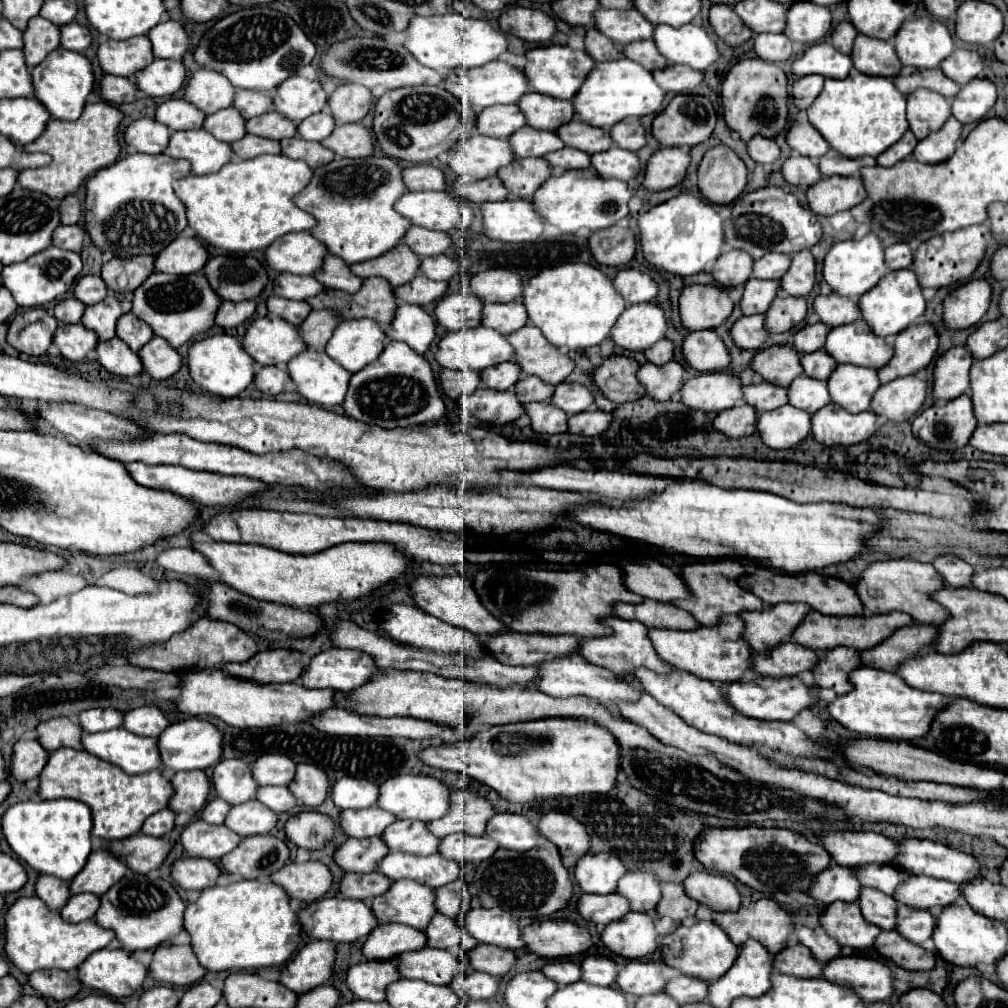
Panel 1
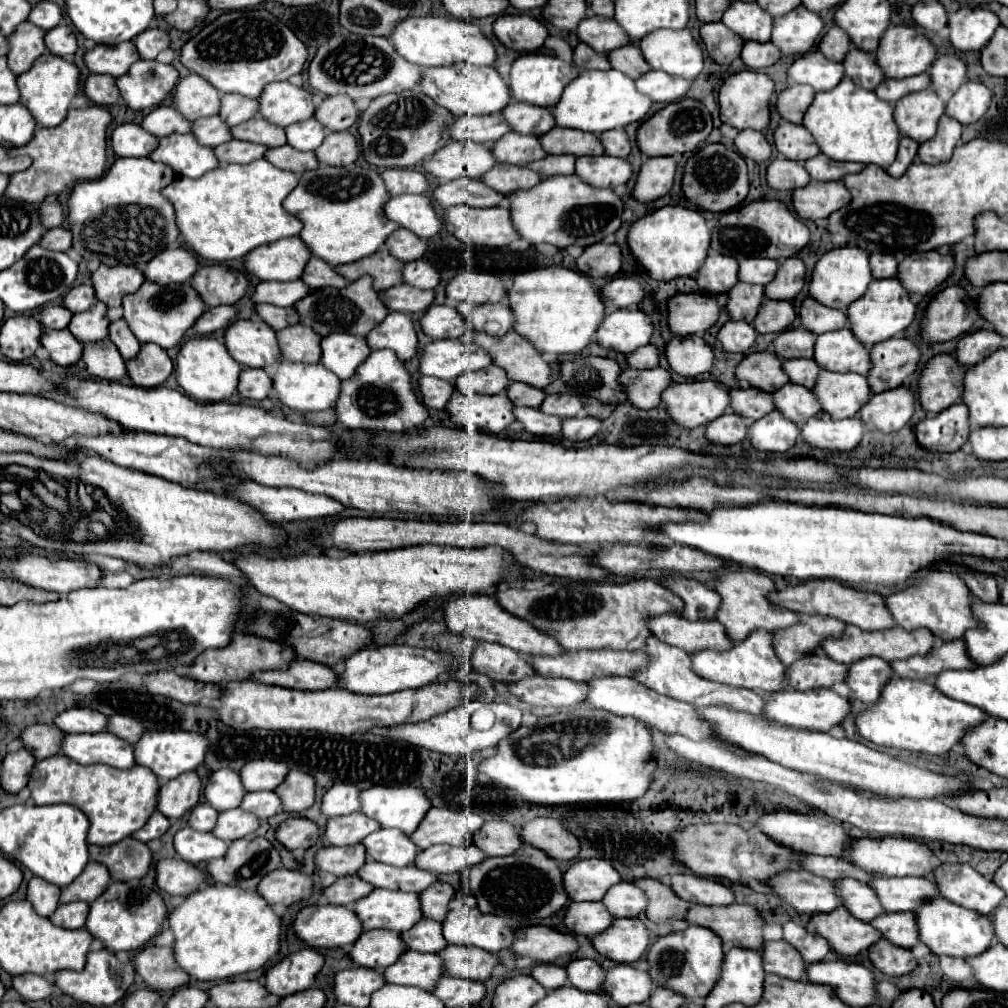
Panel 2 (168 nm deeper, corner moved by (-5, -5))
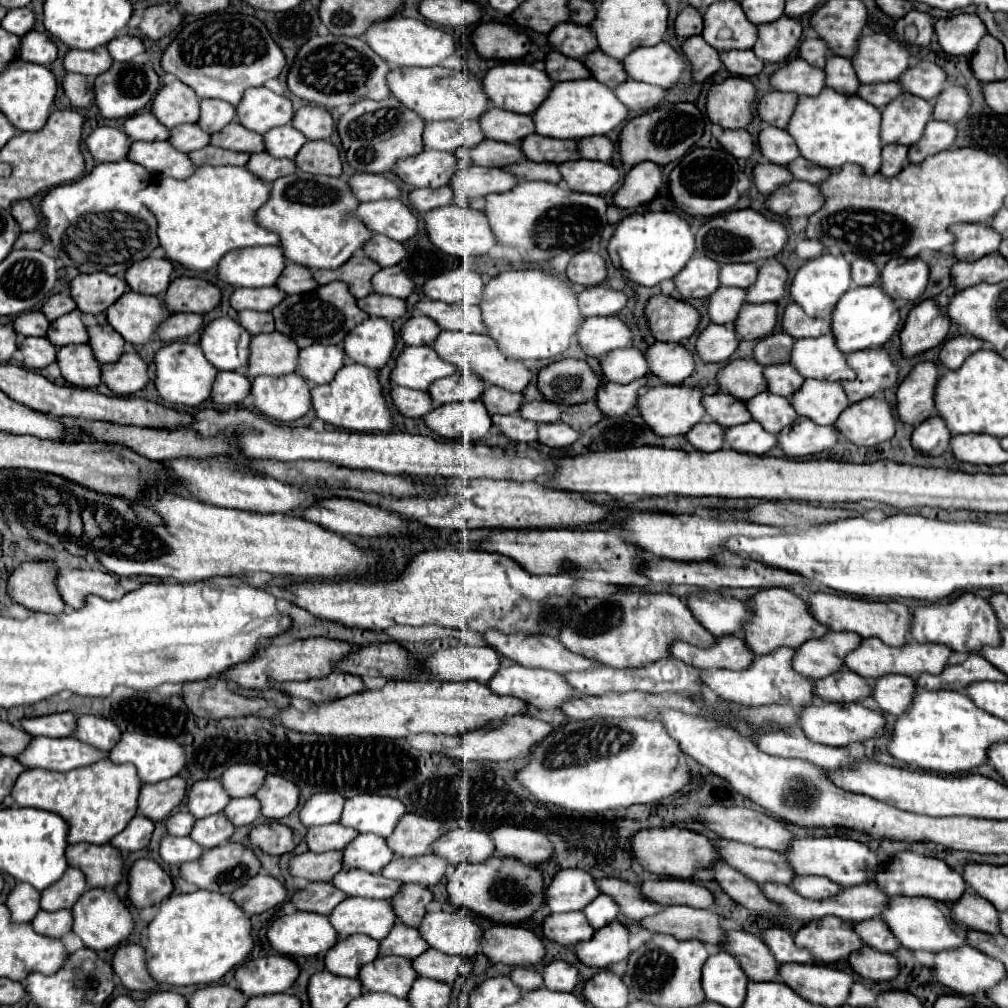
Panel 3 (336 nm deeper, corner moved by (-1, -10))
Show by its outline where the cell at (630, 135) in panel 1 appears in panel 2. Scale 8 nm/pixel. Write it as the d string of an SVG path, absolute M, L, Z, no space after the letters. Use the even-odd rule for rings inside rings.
M615 128L615 130L607 130L607 132L599 134L599 142L603 142L605 154L609 154L609 156L627 158L631 152L631 144L629 144L627 132L623 128Z

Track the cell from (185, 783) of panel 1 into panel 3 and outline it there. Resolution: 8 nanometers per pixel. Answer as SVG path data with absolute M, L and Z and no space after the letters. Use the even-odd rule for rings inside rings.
M179 775L155 785L143 785L139 795L139 811L151 821L163 821L171 815L175 807L181 805L185 791L187 783Z

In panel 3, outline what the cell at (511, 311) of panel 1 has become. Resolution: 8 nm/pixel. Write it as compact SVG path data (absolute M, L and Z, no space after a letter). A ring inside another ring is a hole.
M425 299L425 301L419 301L415 307L423 315L437 321L437 325L441 329L487 333L487 325L485 325L481 309L477 305L447 305L441 301Z

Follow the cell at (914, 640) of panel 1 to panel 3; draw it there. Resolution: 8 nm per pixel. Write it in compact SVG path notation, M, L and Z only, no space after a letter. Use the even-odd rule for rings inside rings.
M969 653L967 659L963 663L957 665L947 665L939 675L931 675L931 673L921 673L915 679L915 685L919 689L953 689L953 691L961 691L967 683L975 683L979 679L991 679L991 681L1007 681L1007 677L991 667L991 663L987 663L979 653Z

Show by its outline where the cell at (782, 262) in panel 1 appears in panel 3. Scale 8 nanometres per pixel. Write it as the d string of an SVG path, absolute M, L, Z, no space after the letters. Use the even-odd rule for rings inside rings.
M729 263L721 267L721 285L749 289L759 275L759 265L755 263Z

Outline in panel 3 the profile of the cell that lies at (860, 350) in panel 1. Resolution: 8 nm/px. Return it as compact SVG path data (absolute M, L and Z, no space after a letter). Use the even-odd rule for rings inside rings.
M823 335L817 339L797 339L791 363L803 377L827 379L827 381L851 381L855 371L847 365L845 353L837 347L833 335Z

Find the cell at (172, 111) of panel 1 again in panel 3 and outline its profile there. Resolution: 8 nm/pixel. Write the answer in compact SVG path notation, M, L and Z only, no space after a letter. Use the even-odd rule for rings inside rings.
M149 111L129 117L123 125L123 131L133 141L165 141L171 135L171 131L163 127L163 123L159 123L159 119Z

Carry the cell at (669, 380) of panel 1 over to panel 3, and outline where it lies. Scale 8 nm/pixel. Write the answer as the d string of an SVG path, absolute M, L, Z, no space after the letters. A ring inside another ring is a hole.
M641 377L633 383L619 385L619 383L603 383L597 391L597 403L603 415L621 417L631 409L637 409L639 393L647 387L647 377Z

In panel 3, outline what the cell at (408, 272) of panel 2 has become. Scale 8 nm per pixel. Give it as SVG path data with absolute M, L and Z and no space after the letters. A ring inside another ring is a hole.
M393 265L375 273L373 289L375 293L381 293L381 295L407 299L415 291L415 281L403 271L403 267Z

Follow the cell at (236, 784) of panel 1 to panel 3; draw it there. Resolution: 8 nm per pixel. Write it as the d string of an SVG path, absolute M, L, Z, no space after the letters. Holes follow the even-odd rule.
M205 779L205 781L197 781L189 789L187 807L197 819L201 819L201 817L221 813L229 801L231 797L227 795L225 787L217 779Z

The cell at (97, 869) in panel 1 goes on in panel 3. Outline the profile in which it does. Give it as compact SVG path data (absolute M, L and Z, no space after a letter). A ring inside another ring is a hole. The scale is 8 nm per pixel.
M73 869L67 871L55 887L47 887L47 891L41 893L41 909L43 911L59 911L59 909L71 909L79 897L89 889L87 877L83 877L83 871Z

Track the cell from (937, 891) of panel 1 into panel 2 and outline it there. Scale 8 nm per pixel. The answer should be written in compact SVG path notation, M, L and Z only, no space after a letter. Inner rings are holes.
M871 878L871 890L875 890L879 904L885 912L915 910L919 904L937 896L937 888L927 878Z

